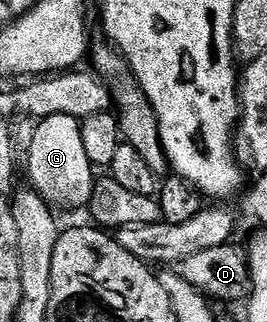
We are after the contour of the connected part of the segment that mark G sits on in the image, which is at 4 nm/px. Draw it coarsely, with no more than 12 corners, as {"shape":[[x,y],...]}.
{"shape":[[43,117],[24,173],[50,207],[89,206],[96,167],[79,118]]}

